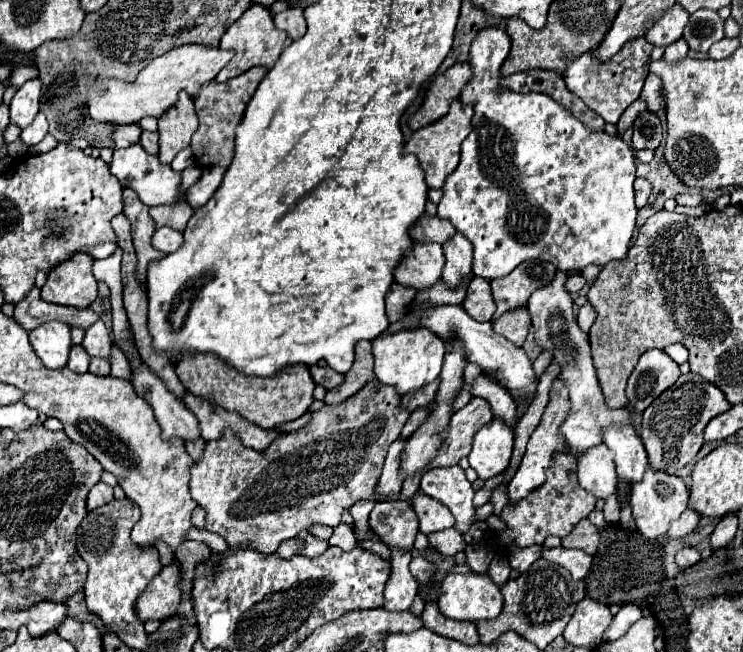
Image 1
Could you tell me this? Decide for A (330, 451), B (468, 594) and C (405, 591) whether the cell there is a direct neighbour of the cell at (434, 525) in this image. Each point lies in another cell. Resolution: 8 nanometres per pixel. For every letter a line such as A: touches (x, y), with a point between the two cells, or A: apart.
A: apart
B: apart
C: apart

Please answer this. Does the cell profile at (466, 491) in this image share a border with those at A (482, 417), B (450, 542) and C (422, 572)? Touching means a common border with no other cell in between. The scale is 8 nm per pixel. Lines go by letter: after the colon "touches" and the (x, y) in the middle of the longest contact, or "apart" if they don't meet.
A: touches (442, 467)
B: touches (458, 530)
C: apart

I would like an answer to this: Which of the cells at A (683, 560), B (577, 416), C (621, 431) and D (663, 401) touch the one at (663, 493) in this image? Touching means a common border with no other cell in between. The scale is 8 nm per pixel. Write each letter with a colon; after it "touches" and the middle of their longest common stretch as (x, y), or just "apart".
A: apart
B: apart
C: touches (642, 477)
D: touches (661, 470)

